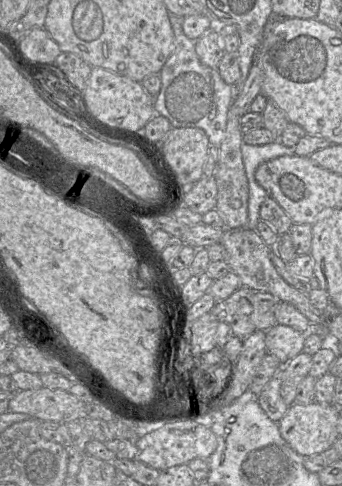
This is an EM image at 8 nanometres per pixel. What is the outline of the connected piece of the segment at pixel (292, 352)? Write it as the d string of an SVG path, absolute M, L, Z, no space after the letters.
M276 324L265 333L267 353L276 356L282 364L303 352L305 334L290 326Z

